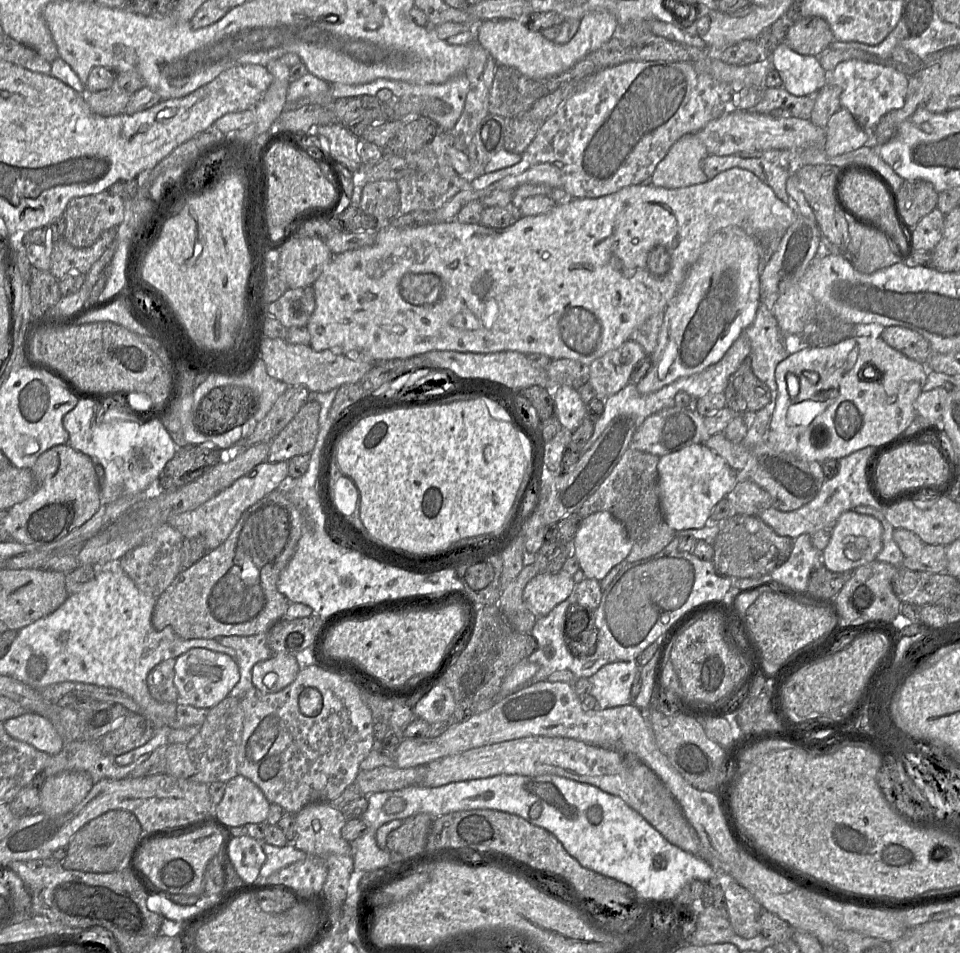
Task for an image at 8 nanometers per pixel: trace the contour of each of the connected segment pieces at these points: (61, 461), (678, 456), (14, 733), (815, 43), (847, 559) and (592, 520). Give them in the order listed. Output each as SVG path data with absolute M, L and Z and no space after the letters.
M69 444L50 448L30 470L38 483L37 490L7 510L6 530L13 541L28 547L56 542L89 520L102 505L98 466Z
M704 443L692 444L663 455L658 462L658 495L664 519L675 532L706 525L711 510L737 484L735 470Z
M26 713L3 723L12 738L26 742L51 756L58 754L63 748L63 740L55 726L39 714Z
M821 17L800 18L789 28L784 40L794 51L816 57L834 41L829 23Z
M853 510L844 512L831 530L827 547L821 552L822 563L832 572L854 571L858 567L872 562L882 550L883 527L873 516L860 514Z
M607 511L593 513L582 519L572 540L572 554L577 558L585 578L601 581L617 565L625 562L631 549L622 523Z

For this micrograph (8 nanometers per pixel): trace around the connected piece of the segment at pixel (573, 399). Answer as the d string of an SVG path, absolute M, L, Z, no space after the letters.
M552 386L555 417L564 431L574 432L588 415L587 405L578 391L570 386Z

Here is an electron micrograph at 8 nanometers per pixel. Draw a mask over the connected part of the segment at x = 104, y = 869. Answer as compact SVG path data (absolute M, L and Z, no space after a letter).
M111 810L89 821L70 839L65 858L60 862L67 870L109 873L117 870L133 845L144 835L137 817L125 810Z

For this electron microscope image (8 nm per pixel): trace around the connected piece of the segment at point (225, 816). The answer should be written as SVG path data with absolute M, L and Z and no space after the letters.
M238 774L225 783L223 797L215 806L214 815L229 827L263 824L266 823L269 805L258 786Z

